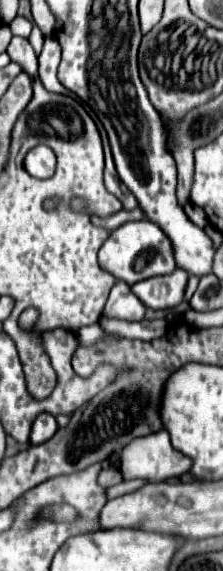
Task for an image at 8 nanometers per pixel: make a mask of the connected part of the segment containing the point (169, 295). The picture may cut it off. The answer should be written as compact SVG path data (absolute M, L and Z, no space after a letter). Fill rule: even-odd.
M176 268L170 276L154 276L144 282L137 282L131 286L131 290L147 308L174 308L182 302L186 280L188 274Z

